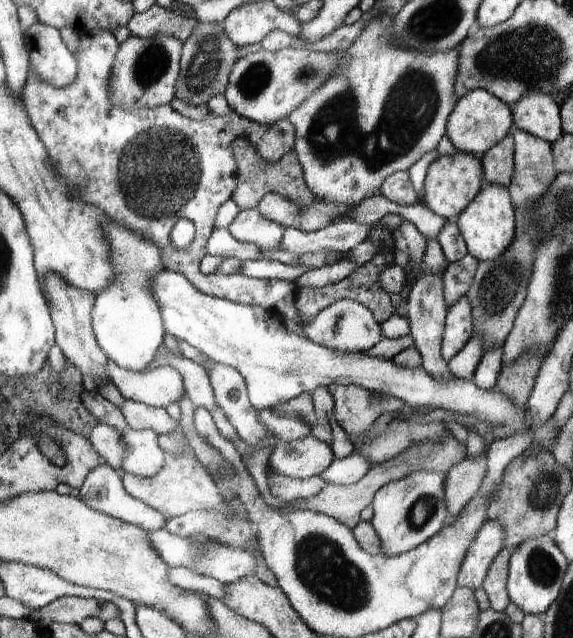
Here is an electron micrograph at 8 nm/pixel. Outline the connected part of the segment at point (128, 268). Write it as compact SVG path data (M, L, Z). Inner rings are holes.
M113 220L105 224L104 237L111 245L111 262L115 275L109 280L109 287L101 292L96 292L96 303L93 308L93 327L96 332L96 339L107 358L114 360L116 365L133 372L142 372L153 361L158 347L163 344L164 338L168 334L163 324L162 312L159 310L159 303L155 300L151 283L155 280L155 275L165 269L163 256L159 247L154 242L146 240L128 228L120 226Z

